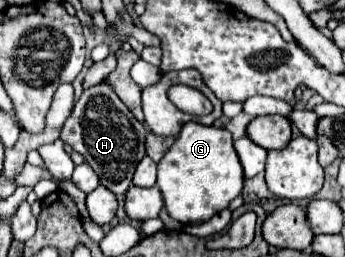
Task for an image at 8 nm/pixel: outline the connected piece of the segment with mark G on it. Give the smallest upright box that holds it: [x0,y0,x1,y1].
[156,123,244,225]

